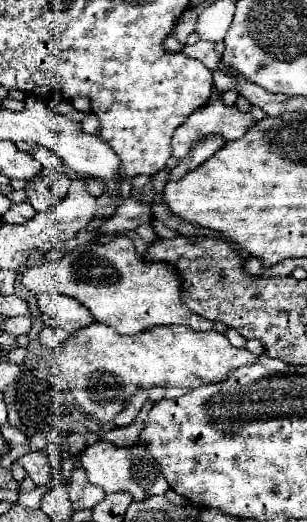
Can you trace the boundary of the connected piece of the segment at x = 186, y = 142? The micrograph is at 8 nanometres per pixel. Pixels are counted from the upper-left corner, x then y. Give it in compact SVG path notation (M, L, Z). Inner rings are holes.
M212 92L208 100L188 116L184 124L174 130L172 136L172 156L184 158L194 144L204 138L220 136L224 140L238 140L244 132L254 126L252 114L244 114L234 106L226 106L218 92Z

